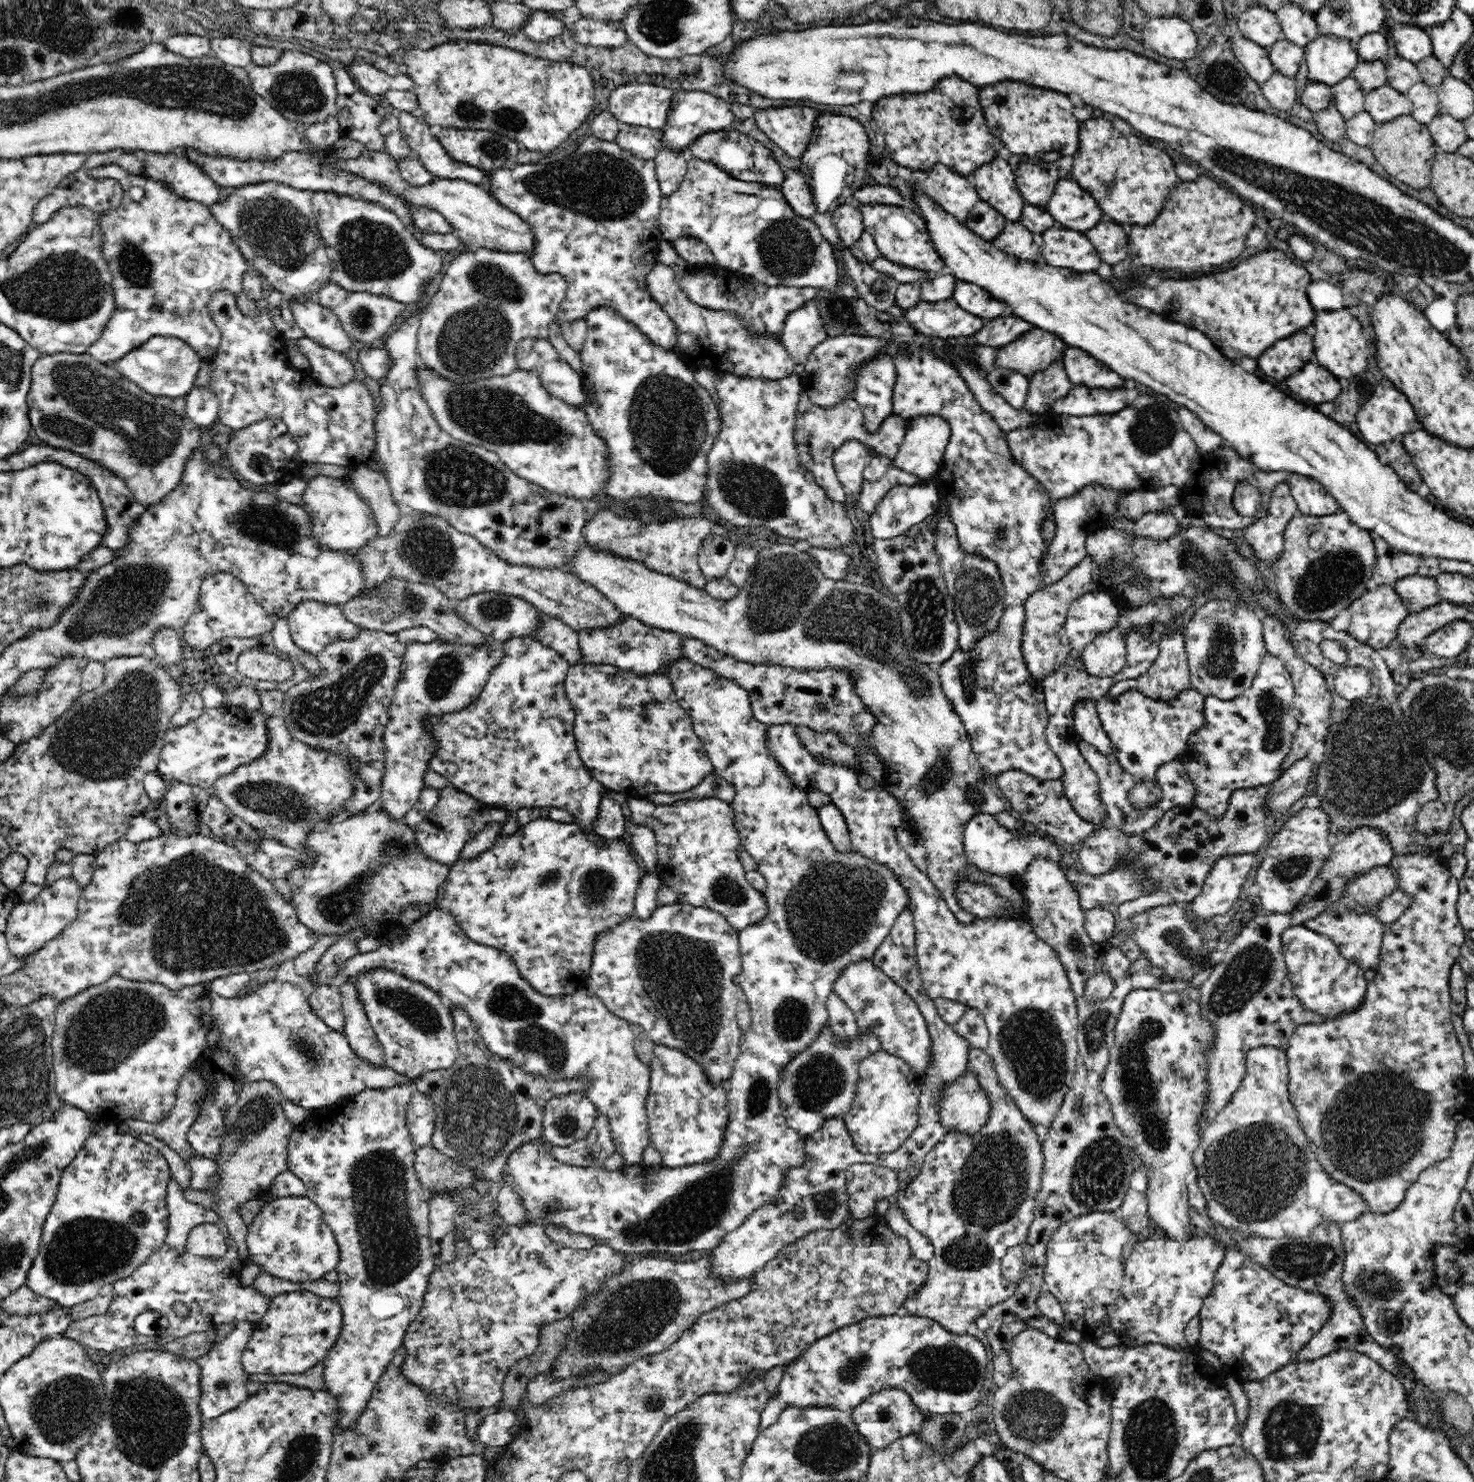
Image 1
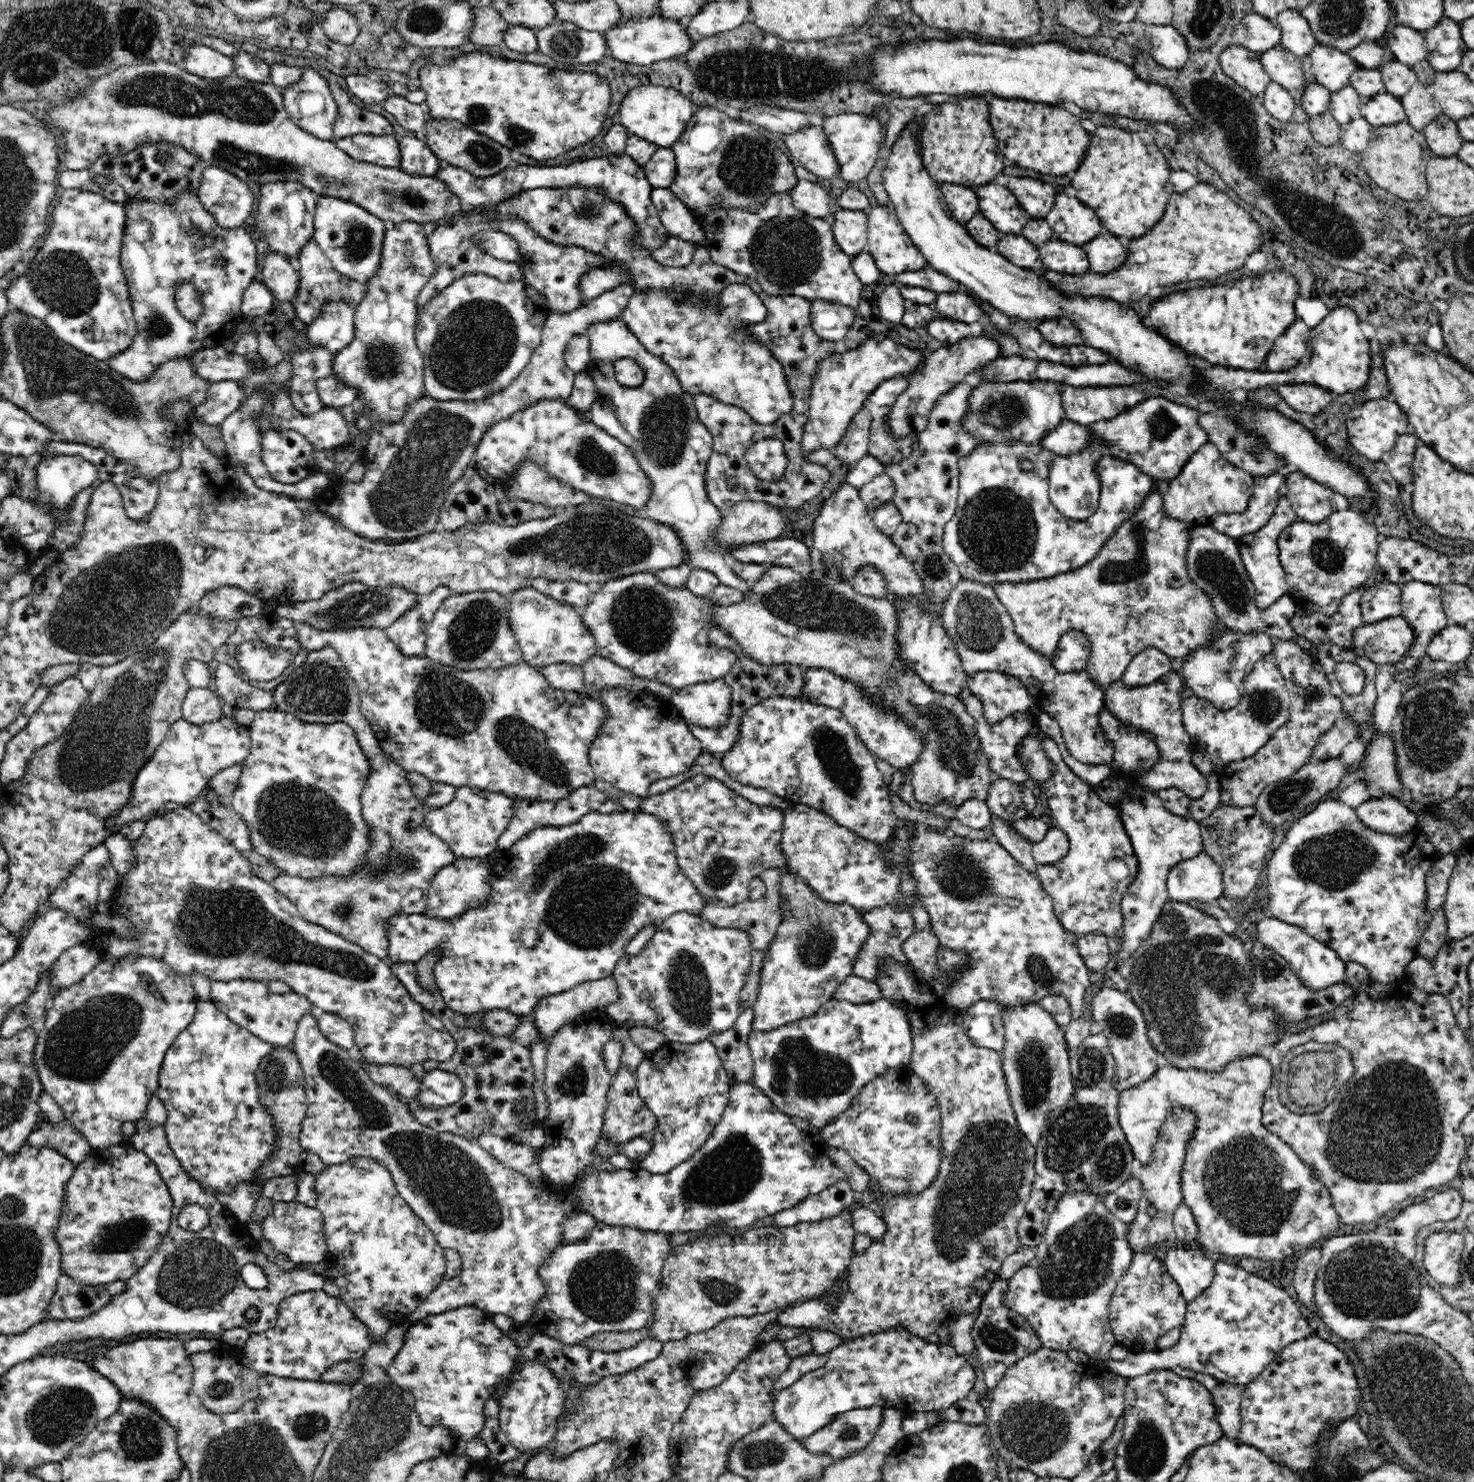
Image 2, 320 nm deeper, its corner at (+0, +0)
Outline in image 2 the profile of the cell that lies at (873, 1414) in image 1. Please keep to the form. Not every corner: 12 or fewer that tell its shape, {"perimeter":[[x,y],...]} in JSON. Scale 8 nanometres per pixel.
{"perimeter":[[874,1405],[838,1414],[806,1437],[810,1453],[853,1456],[876,1437]]}

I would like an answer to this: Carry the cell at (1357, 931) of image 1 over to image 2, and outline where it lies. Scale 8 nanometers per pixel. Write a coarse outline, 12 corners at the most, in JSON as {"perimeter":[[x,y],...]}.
{"perimeter":[[1339,798],[1266,866],[1268,915],[1394,982],[1432,920],[1418,828]]}

